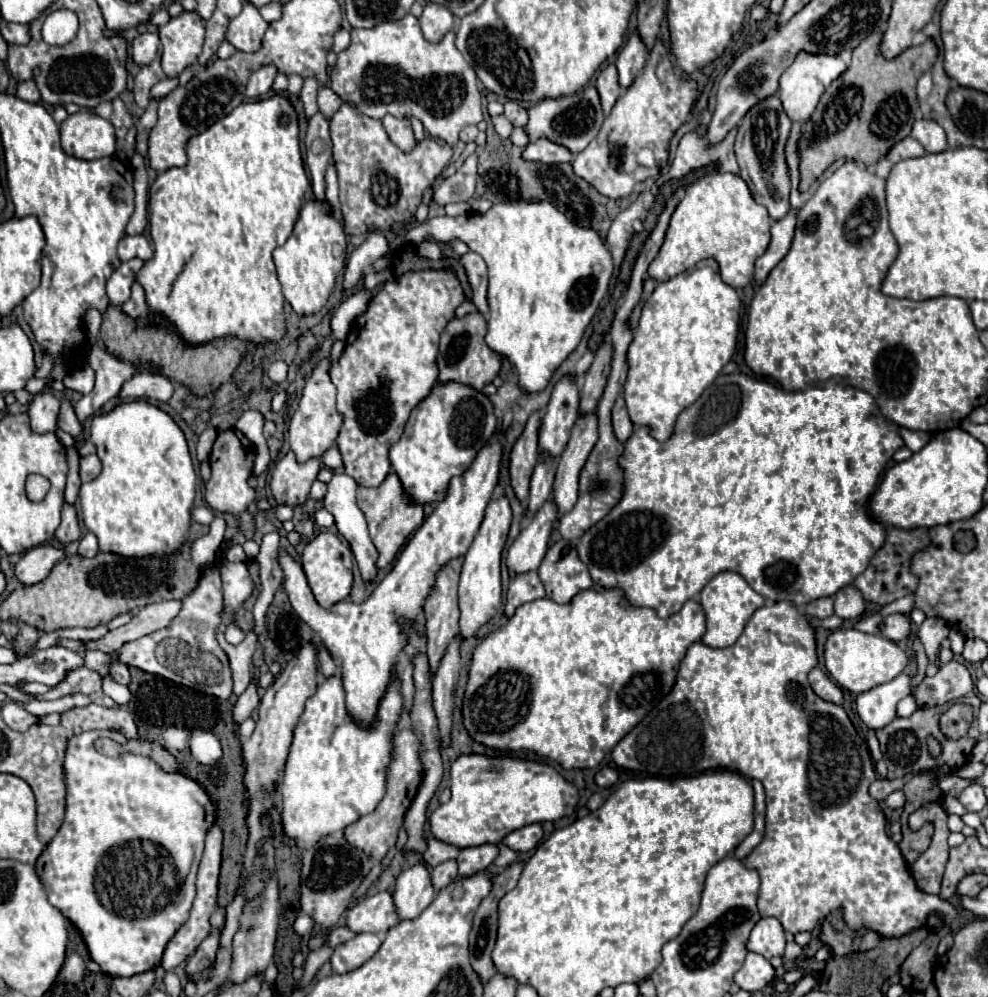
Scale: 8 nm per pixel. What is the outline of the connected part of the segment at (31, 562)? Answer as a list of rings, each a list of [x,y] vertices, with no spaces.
[[[46,543],[46,545],[38,545],[28,549],[22,559],[16,565],[16,575],[24,585],[34,585],[40,583],[42,579],[48,577],[48,573],[52,571],[52,567],[64,559],[64,547]]]

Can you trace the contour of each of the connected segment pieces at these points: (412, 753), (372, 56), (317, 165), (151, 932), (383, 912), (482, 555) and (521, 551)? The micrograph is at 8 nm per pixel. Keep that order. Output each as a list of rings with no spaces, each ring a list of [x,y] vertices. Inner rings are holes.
[[[402,729],[394,737],[394,761],[388,769],[384,799],[378,803],[378,807],[372,813],[362,815],[356,823],[352,823],[344,829],[344,835],[348,837],[348,841],[352,841],[352,845],[360,845],[360,849],[364,849],[372,857],[372,861],[384,859],[388,849],[396,845],[398,829],[402,827],[404,813],[408,811],[408,807],[412,805],[412,801],[416,797],[418,785],[422,779],[422,765],[418,759],[418,749],[420,749],[420,741],[418,741],[416,733],[412,733],[410,729]]]
[[[406,15],[398,21],[384,21],[370,29],[352,29],[350,45],[338,53],[336,65],[330,69],[330,87],[342,97],[342,101],[350,99],[356,103],[360,113],[368,117],[382,119],[388,113],[394,117],[416,117],[422,121],[430,137],[446,145],[458,143],[458,133],[464,125],[476,125],[484,119],[478,77],[454,47],[454,31],[448,31],[440,43],[430,43],[424,39],[414,15]]]
[[[320,111],[308,121],[304,145],[306,145],[306,165],[310,169],[314,195],[324,197],[324,189],[326,189],[324,173],[332,159],[332,141],[328,133],[328,119]]]
[[[84,731],[68,741],[64,757],[66,823],[38,857],[36,873],[46,893],[50,893],[50,903],[80,929],[90,957],[100,965],[102,973],[132,977],[160,967],[168,941],[182,925],[164,923],[164,915],[168,909],[178,907],[184,897],[182,887],[194,859],[194,847],[204,847],[204,837],[216,821],[216,807],[206,789],[188,775],[164,773],[152,759],[140,755],[106,757],[98,753],[94,747],[98,737],[126,741],[120,731]]]
[[[388,891],[364,897],[346,913],[346,927],[354,933],[372,931],[372,933],[386,933],[390,927],[398,923],[394,901]]]
[[[502,495],[498,499],[492,499],[486,507],[484,513],[484,521],[478,529],[478,535],[474,537],[470,549],[464,555],[464,563],[462,563],[462,573],[460,573],[460,587],[458,587],[458,595],[460,595],[460,635],[462,639],[472,637],[502,605],[502,583],[500,583],[500,555],[508,537],[508,529],[510,529],[510,521],[512,521],[512,509],[508,503],[508,497]]]
[[[550,501],[534,515],[534,519],[520,531],[512,547],[508,549],[506,567],[510,575],[520,575],[528,571],[536,571],[544,559],[548,549],[548,539],[552,535],[556,521],[556,509]]]

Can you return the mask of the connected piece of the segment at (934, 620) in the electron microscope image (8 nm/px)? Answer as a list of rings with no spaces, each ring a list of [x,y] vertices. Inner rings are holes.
[[[928,617],[922,625],[920,625],[920,631],[918,631],[918,637],[926,649],[926,655],[928,655],[928,669],[926,673],[932,675],[936,673],[938,669],[938,651],[940,651],[940,643],[942,639],[946,639],[950,633],[950,625],[944,621],[944,619],[938,619],[938,617]]]

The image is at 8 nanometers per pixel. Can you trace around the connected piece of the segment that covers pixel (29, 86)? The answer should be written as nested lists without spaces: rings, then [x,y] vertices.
[[[26,79],[22,83],[18,83],[18,93],[16,93],[20,99],[24,101],[30,101],[30,103],[40,103],[40,91],[36,87],[36,83],[32,79]]]

